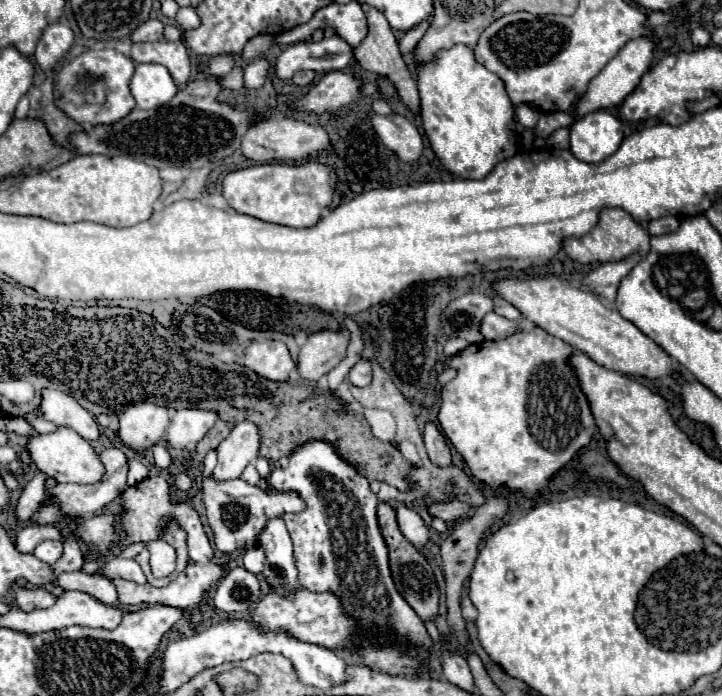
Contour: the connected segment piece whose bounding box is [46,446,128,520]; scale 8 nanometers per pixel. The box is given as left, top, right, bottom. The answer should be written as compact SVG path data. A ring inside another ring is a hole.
M110 446L110 448L104 448L99 454L100 461L104 464L106 472L102 476L100 482L96 484L90 484L90 486L82 486L82 484L56 484L54 488L46 490L46 496L48 498L56 498L60 504L62 504L62 512L66 514L68 520L72 518L78 518L78 516L90 516L90 514L96 514L98 510L102 510L108 502L116 500L122 496L122 492L128 488L126 484L126 472L128 472L128 458L126 454L116 448L116 446Z

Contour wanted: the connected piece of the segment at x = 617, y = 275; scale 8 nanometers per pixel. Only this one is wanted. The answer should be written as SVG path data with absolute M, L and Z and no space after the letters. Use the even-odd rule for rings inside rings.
M630 254L624 260L618 262L606 262L600 264L598 268L594 268L588 276L586 276L586 284L592 286L592 290L602 296L604 304L614 304L616 300L616 290L622 282L622 278L628 276L628 272L642 260L640 254Z

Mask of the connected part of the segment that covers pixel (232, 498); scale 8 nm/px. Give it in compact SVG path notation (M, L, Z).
M208 476L202 480L202 492L216 548L224 554L238 554L246 548L246 544L254 546L260 528L264 528L264 524L272 516L284 516L286 512L304 510L304 500L300 500L300 496L296 496L294 492L266 492L260 486L252 486L240 478L216 482L212 476Z

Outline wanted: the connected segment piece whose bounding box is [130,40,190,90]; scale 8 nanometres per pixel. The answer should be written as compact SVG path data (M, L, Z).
M142 42L142 44L134 44L130 58L136 64L142 62L156 62L162 64L170 70L176 86L180 90L186 88L188 78L190 78L190 56L188 56L188 48L184 46L184 42Z

